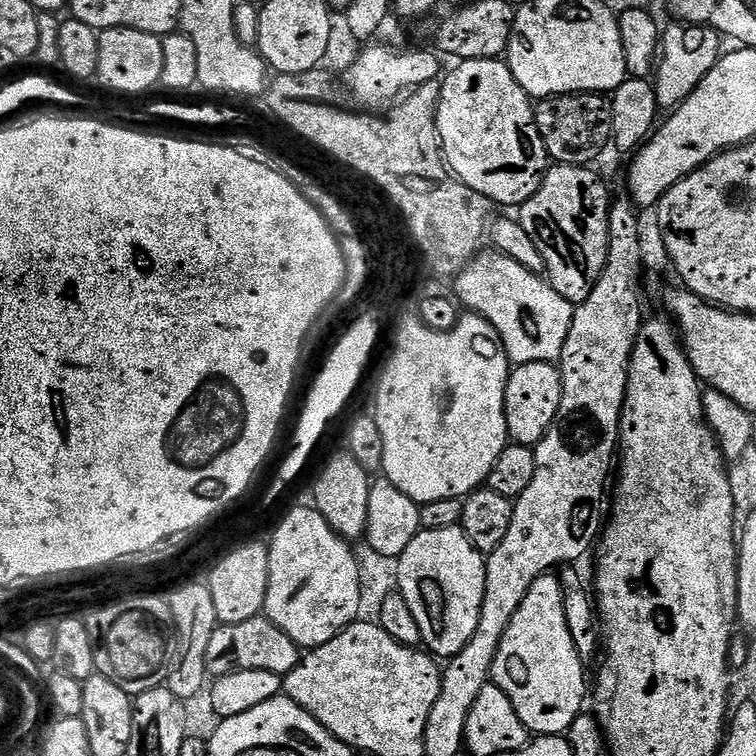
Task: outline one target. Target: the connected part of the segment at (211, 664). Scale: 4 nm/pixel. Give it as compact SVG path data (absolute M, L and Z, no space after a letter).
M261 614L254 618L246 618L246 622L237 624L220 624L210 634L210 642L206 646L206 670L209 677L215 678L234 674L236 669L270 670L270 674L278 674L282 678L300 665L302 649L286 634L286 630L278 630L274 622Z

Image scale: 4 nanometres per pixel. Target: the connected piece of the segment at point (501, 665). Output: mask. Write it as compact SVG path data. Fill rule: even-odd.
M556 574L540 576L538 582L534 582L534 586L530 586L526 598L522 598L522 606L518 606L514 618L510 618L510 626L506 626L506 634L502 634L502 642L498 646L498 654L494 658L491 683L496 684L511 698L512 705L514 706L514 714L518 714L518 718L522 718L522 726L526 726L529 733L536 736L564 736L570 730L572 723L585 711L584 668L586 668L585 661L581 660L578 650L574 646L574 638L570 638L570 626L566 626L566 606L562 604L560 577Z

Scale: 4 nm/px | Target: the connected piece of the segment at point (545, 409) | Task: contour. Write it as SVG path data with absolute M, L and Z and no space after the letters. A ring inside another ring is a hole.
M530 362L529 364L515 365L509 371L508 385L504 395L504 413L506 414L506 426L508 427L508 439L514 444L526 444L535 446L540 439L551 430L556 423L556 415L562 402L564 393L564 379L560 377L560 369L555 363Z

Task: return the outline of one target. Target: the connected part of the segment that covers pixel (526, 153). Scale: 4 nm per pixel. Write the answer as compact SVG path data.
M503 59L461 60L457 68L443 77L438 102L438 134L444 159L456 179L470 190L482 194L493 205L505 204L512 210L525 204L544 183L544 173L550 167L548 151L538 134L533 101L518 86L514 74Z

